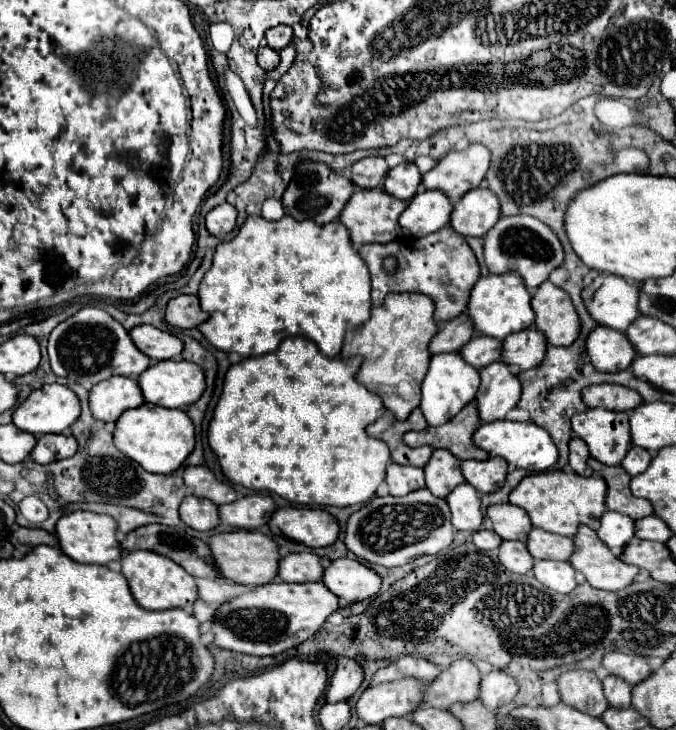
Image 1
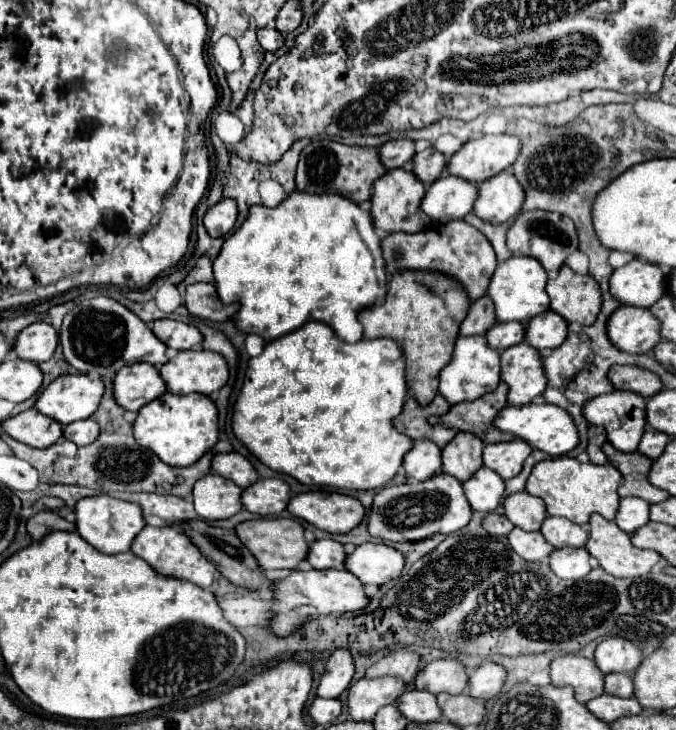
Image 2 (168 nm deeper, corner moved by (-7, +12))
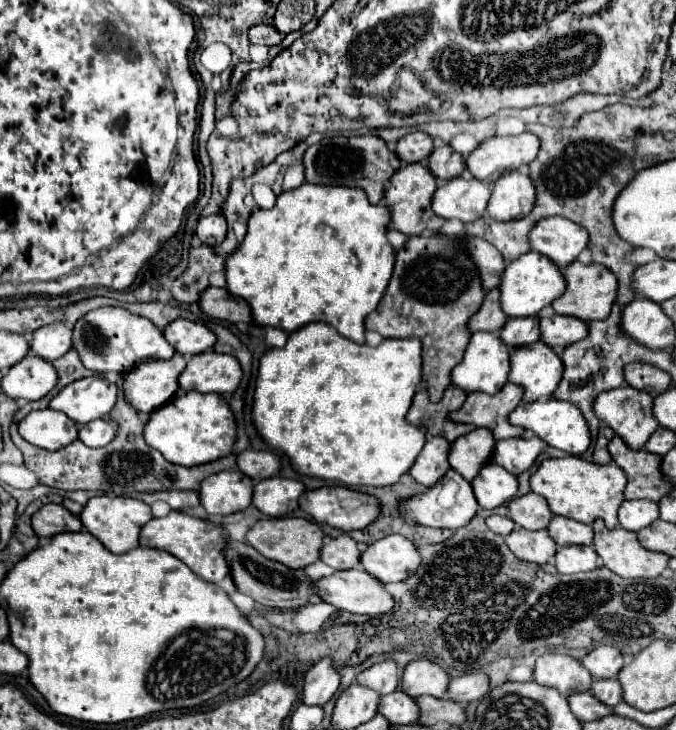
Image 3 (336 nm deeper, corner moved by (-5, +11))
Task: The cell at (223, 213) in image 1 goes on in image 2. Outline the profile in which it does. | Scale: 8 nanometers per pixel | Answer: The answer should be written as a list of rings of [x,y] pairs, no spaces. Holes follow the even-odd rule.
[[[226,198],[222,202],[218,202],[216,206],[212,206],[206,216],[204,216],[204,228],[212,238],[220,238],[224,234],[228,234],[234,224],[236,224],[236,216],[238,216],[238,208],[234,204],[234,200]]]

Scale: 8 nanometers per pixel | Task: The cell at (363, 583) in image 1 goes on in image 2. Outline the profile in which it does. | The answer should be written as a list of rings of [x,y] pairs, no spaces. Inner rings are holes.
[[[360,544],[352,554],[346,558],[346,568],[362,580],[362,584],[386,584],[392,578],[398,578],[404,570],[404,554],[388,544]]]

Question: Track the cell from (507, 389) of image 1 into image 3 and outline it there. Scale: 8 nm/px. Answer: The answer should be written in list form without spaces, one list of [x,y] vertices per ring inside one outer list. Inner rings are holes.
[[[536,341],[530,347],[510,349],[508,379],[524,389],[524,403],[552,397],[562,377],[560,355],[546,343]]]

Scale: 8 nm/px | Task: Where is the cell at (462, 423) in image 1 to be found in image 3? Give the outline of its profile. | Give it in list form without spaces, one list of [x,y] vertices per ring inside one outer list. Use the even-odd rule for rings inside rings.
[[[506,383],[504,389],[496,395],[486,393],[468,393],[464,405],[450,413],[448,417],[456,423],[470,423],[476,427],[486,427],[492,431],[494,439],[508,439],[508,437],[520,437],[524,429],[512,427],[508,423],[508,415],[522,399],[522,391],[514,383]]]

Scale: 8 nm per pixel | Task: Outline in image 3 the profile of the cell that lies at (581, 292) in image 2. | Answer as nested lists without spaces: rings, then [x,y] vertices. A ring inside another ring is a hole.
[[[580,261],[570,263],[564,269],[564,279],[566,279],[566,291],[552,303],[554,311],[560,315],[572,315],[578,317],[582,321],[592,321],[592,319],[606,319],[610,313],[610,307],[616,299],[616,277],[612,271],[604,269],[602,265],[590,263],[590,265],[582,265]],[[568,309],[590,309],[590,311],[568,311]],[[596,309],[604,309],[602,313],[596,313]]]

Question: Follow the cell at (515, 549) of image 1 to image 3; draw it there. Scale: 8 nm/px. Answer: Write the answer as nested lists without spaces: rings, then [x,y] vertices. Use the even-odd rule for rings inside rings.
[[[514,529],[508,537],[506,543],[510,551],[528,563],[538,563],[544,565],[548,563],[554,553],[556,553],[556,543],[550,541],[548,531],[528,531],[528,529]]]

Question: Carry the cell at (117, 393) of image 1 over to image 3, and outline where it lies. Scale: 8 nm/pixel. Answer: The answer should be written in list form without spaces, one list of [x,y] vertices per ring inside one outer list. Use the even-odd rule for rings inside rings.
[[[174,355],[168,361],[144,361],[124,375],[124,397],[138,411],[154,411],[178,391],[178,375],[186,359]]]

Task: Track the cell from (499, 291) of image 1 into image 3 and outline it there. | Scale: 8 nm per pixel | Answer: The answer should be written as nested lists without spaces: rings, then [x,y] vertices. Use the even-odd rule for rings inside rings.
[[[528,251],[516,261],[512,261],[500,281],[500,307],[508,317],[538,317],[538,313],[550,305],[560,293],[566,289],[566,281],[562,277],[562,271],[556,269],[544,255],[536,251]]]

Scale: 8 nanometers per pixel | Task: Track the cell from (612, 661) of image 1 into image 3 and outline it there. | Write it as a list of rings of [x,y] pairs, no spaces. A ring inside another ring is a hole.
[[[600,645],[594,651],[590,651],[582,659],[582,663],[594,679],[608,679],[620,673],[620,669],[624,667],[624,655],[612,645]]]

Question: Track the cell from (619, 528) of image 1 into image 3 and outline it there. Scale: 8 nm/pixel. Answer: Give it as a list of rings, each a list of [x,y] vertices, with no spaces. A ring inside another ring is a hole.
[[[624,501],[620,505],[620,527],[626,531],[640,531],[658,519],[658,503],[654,501]]]

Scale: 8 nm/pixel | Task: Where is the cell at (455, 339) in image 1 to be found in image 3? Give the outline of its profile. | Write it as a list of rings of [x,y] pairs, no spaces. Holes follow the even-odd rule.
[[[492,289],[492,291],[486,293],[482,307],[468,321],[468,331],[470,333],[476,333],[476,331],[492,331],[492,333],[498,333],[504,327],[504,323],[506,323],[508,317],[504,317],[504,311],[500,309],[498,295],[500,295],[498,289]]]

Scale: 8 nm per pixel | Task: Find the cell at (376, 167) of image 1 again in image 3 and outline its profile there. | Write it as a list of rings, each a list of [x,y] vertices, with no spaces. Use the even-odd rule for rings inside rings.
[[[416,131],[398,139],[396,155],[404,163],[420,163],[428,157],[428,153],[432,153],[432,147],[432,137],[422,131]]]

